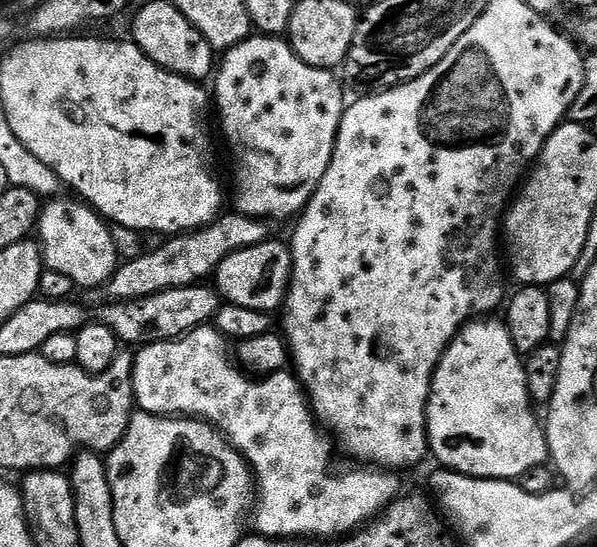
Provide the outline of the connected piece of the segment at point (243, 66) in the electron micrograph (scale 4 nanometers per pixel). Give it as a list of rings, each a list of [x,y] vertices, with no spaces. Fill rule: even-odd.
[[[255,34],[222,53],[214,80],[213,108],[219,111],[219,124],[235,163],[234,211],[259,220],[298,217],[313,198],[321,178],[325,178],[325,170],[329,170],[333,158],[335,139],[345,111],[344,85],[340,77],[334,71],[301,62],[286,39]]]

